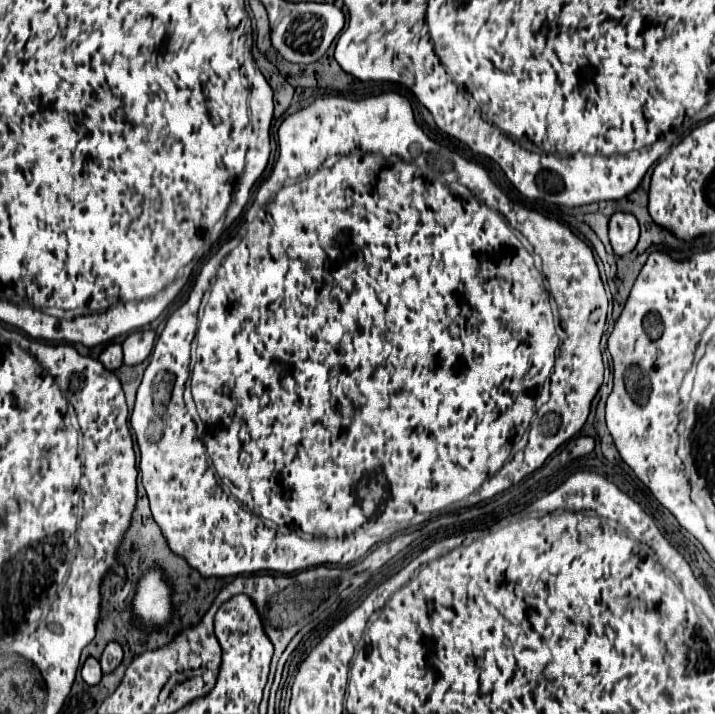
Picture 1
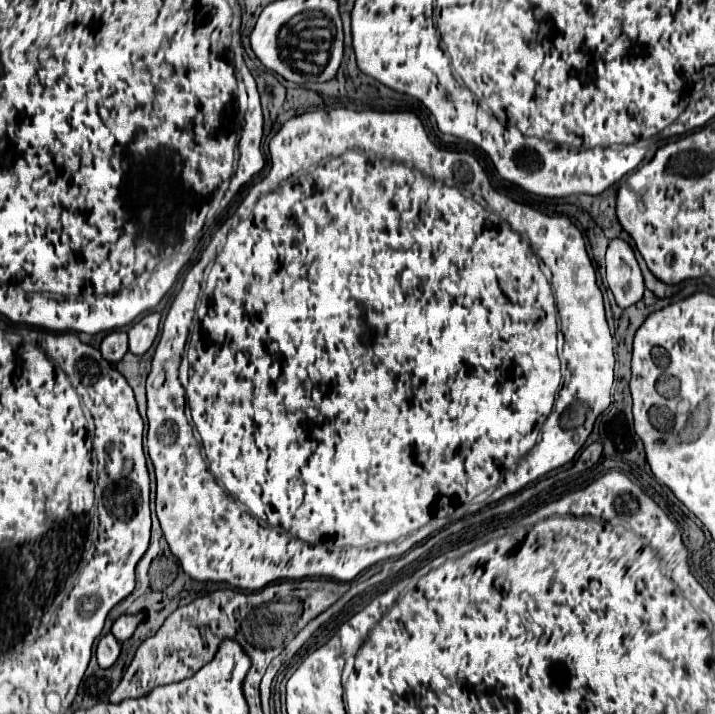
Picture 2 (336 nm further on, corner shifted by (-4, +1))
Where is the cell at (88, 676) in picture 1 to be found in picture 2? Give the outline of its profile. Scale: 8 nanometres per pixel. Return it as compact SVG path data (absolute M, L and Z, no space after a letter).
M106 634L100 638L98 646L96 646L96 658L100 668L110 668L120 656L120 644L116 642L116 638L112 638L112 634Z

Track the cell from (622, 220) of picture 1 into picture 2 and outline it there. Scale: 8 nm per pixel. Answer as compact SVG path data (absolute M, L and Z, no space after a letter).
M614 238L608 244L606 282L620 308L628 308L638 300L642 300L644 278L632 246L622 238Z

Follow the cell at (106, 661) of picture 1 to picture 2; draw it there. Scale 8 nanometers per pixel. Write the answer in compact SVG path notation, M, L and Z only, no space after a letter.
M122 616L122 618L118 618L118 620L114 622L114 626L112 626L114 638L116 638L120 644L126 642L126 640L134 634L138 622L140 622L140 616Z

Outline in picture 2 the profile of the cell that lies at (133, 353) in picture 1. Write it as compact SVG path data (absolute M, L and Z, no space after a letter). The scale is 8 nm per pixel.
M148 314L140 322L136 322L128 336L130 336L130 352L136 356L142 356L148 352L148 348L154 344L160 328L160 314Z

